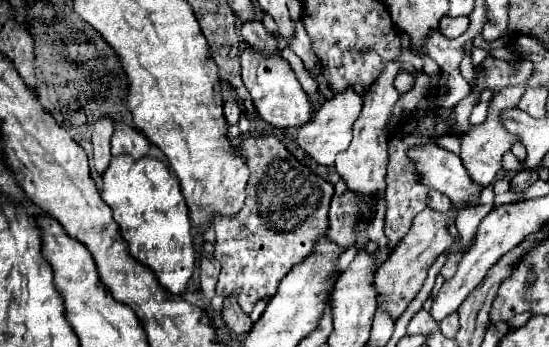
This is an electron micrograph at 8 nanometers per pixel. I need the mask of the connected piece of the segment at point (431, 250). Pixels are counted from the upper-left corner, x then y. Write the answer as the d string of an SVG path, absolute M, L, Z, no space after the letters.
M425 208L425 212L421 212L413 220L413 226L411 226L409 234L395 246L391 256L377 270L377 274L375 274L377 308L391 314L393 320L397 320L405 312L407 304L421 290L421 286L427 278L427 270L433 264L433 260L455 242L455 238L447 232L447 226L453 224L453 220L455 220L455 216L437 214L431 208Z

